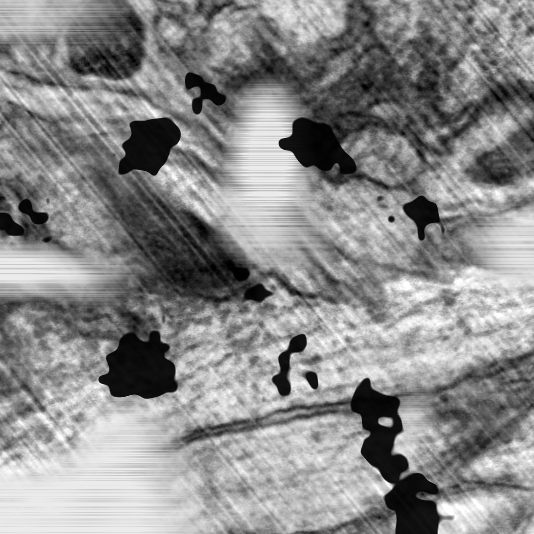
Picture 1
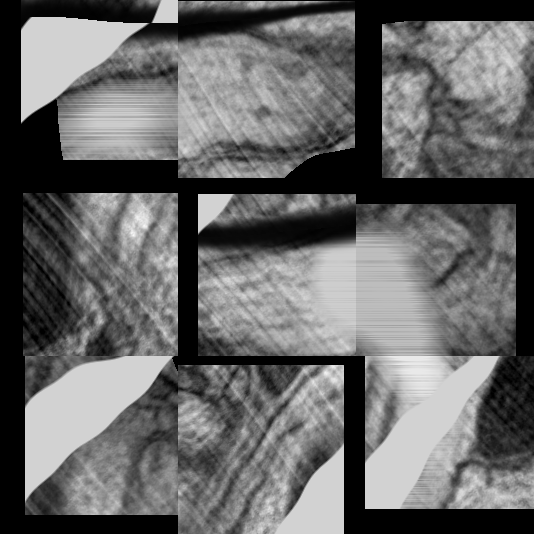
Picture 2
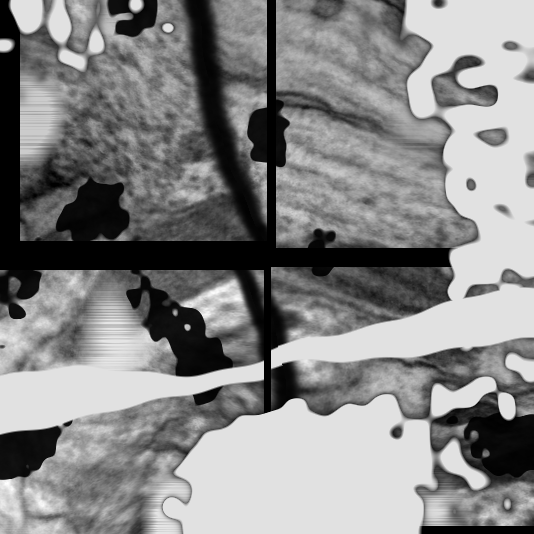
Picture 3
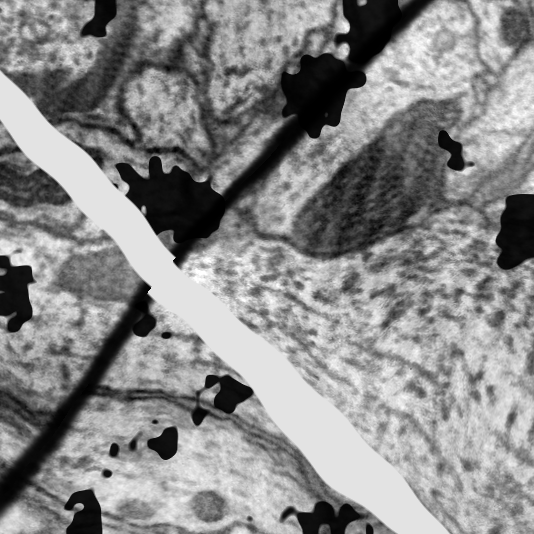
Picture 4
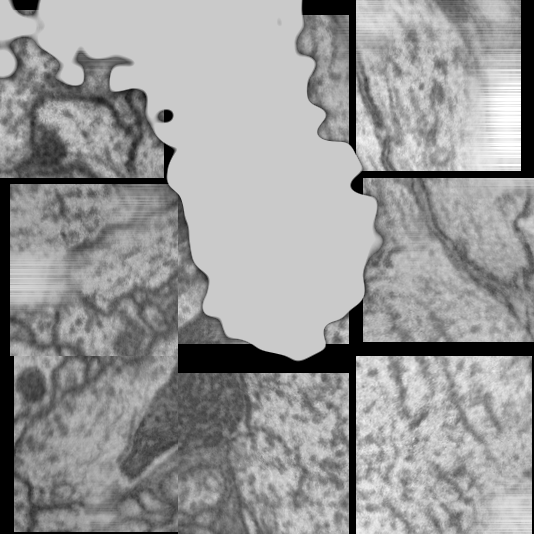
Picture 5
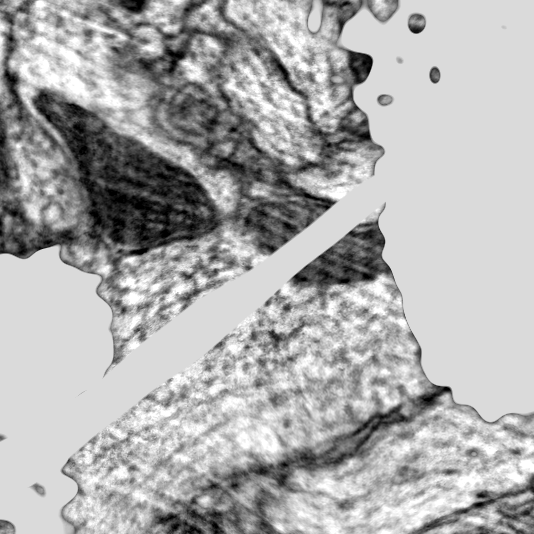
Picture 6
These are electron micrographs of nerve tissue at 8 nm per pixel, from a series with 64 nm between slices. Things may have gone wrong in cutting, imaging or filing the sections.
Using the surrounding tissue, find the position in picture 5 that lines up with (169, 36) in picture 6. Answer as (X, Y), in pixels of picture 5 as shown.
(68, 356)

